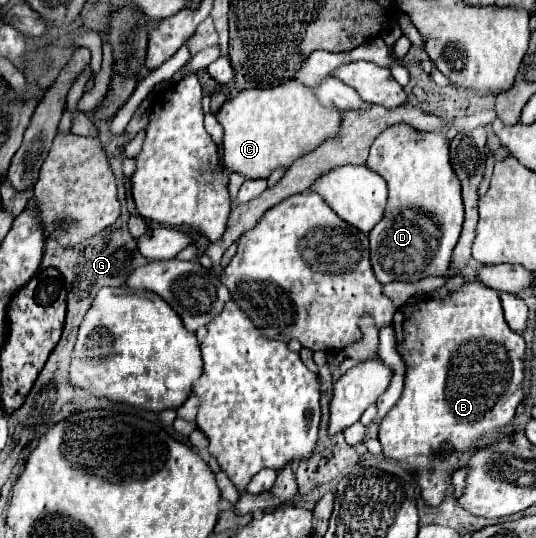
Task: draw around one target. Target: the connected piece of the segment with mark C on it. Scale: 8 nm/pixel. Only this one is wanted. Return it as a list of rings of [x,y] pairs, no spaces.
[[[288,81],[278,87],[268,89],[244,89],[234,99],[226,101],[222,109],[218,111],[216,119],[224,127],[224,165],[226,169],[240,173],[246,179],[268,179],[274,169],[290,169],[290,165],[304,157],[306,153],[312,153],[316,147],[320,147],[324,141],[336,139],[342,125],[342,115],[338,109],[328,109],[320,105],[314,91],[300,81]]]

